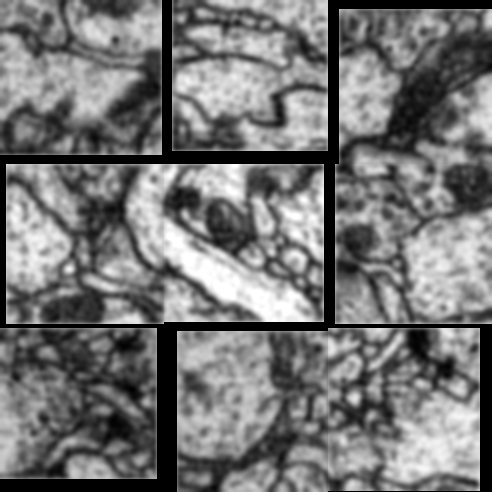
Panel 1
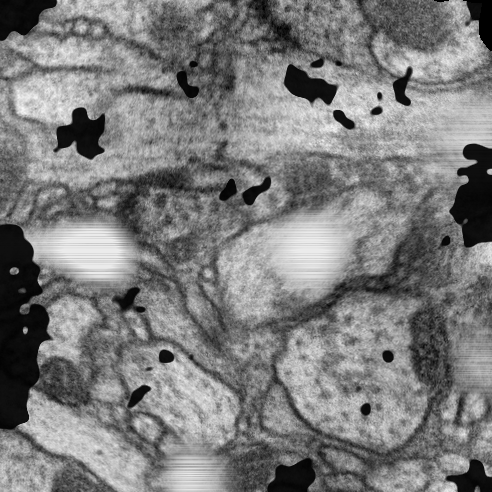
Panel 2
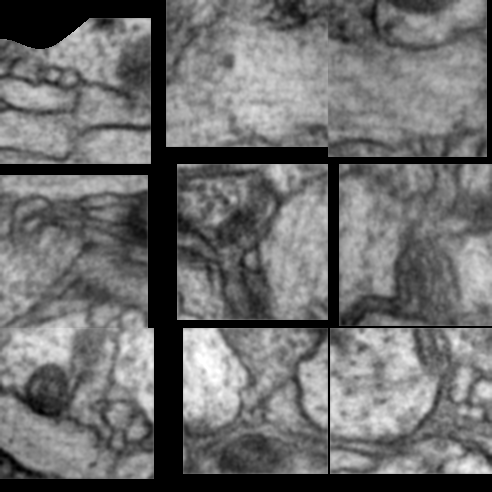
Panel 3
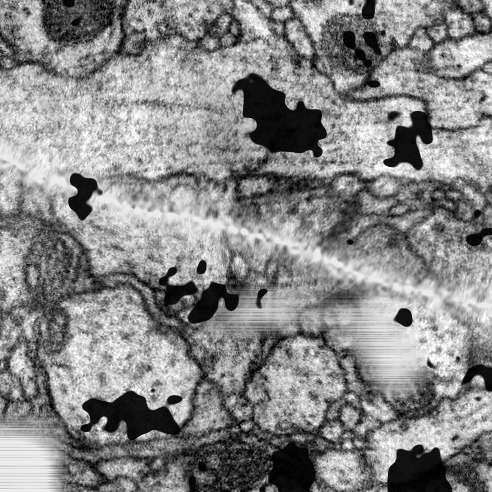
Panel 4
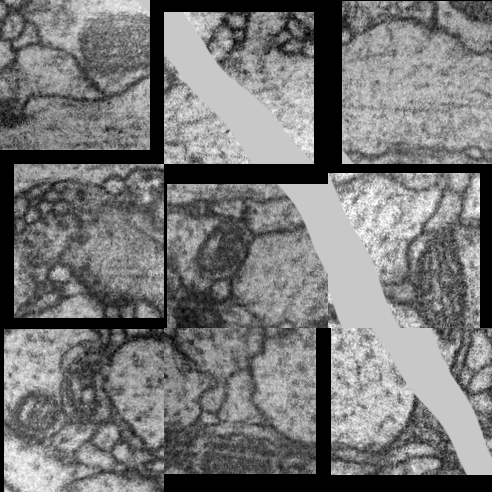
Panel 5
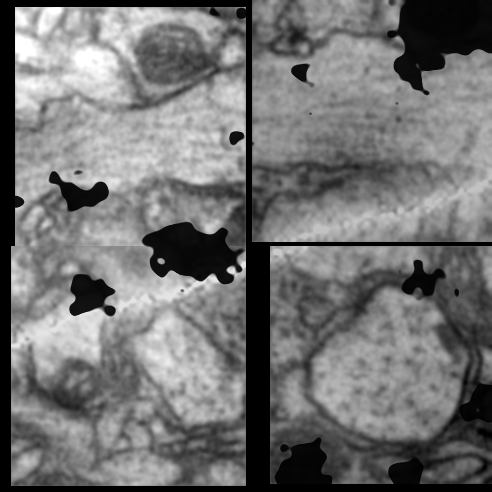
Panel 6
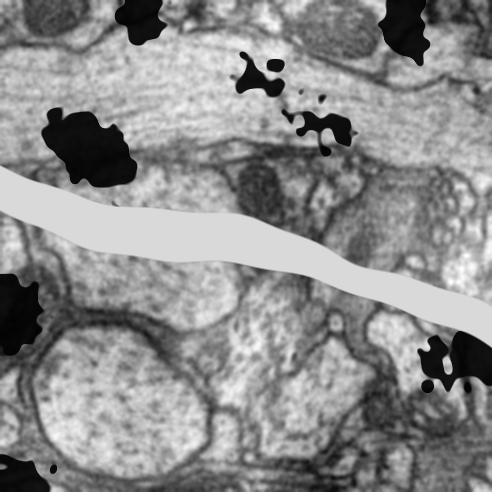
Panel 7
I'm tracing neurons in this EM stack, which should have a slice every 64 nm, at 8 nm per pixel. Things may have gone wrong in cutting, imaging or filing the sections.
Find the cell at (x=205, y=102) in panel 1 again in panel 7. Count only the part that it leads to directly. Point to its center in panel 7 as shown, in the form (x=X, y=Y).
(x=439, y=51)

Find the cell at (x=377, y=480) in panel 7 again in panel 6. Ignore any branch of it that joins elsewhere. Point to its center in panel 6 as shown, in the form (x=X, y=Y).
(x=140, y=439)

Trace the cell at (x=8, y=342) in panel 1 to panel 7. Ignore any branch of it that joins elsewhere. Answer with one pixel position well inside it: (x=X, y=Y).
(x=471, y=231)

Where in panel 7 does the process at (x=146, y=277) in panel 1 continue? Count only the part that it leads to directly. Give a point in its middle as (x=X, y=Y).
(x=224, y=445)

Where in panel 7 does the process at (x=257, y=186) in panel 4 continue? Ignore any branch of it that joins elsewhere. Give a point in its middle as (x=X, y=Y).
(x=232, y=152)

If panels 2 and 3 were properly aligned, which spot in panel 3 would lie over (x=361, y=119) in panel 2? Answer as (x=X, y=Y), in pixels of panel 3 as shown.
(x=347, y=96)

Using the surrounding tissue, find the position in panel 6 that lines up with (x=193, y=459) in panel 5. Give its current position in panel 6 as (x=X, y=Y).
(x=238, y=459)

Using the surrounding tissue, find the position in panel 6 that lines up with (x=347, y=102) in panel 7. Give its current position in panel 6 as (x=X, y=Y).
(x=165, y=132)

